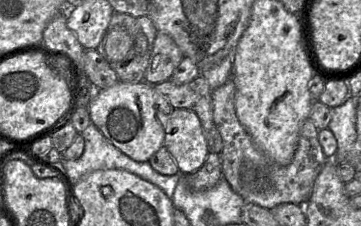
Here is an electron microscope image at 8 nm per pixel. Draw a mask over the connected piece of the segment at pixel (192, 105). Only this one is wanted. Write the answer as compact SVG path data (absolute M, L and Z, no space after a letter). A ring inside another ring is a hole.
M201 75L183 85L167 80L153 86L173 109L183 108L195 112L200 120L209 153L222 152L223 140L213 120L212 90Z

